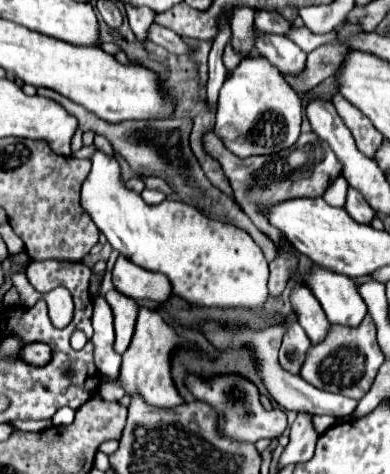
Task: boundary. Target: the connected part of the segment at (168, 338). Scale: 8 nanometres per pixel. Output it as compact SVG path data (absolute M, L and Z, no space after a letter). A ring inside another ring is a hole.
M141 306L133 340L131 340L127 352L123 354L123 364L121 364L121 370L119 370L119 378L103 376L101 380L121 386L129 396L139 394L151 406L171 408L175 404L181 404L183 400L177 394L177 390L173 386L173 380L171 380L171 374L169 374L169 352L177 344L181 344L181 340L165 324L165 320L155 310L151 310L147 306Z

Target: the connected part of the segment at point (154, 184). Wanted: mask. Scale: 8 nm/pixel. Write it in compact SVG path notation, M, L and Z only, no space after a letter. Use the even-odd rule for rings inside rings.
M141 176L141 180L145 182L145 188L151 188L151 190L159 190L159 192L163 192L163 194L171 194L171 188L163 182L163 180L159 180L159 178L155 178L155 176Z

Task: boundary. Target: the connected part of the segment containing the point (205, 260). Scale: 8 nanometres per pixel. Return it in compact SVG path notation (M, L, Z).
M97 150L91 156L91 162L93 162L93 168L81 188L81 204L89 212L89 216L95 220L97 228L107 236L113 250L117 250L127 260L133 260L133 264L145 270L165 274L171 282L173 296L181 296L193 306L225 306L225 308L247 308L247 310L263 308L263 304L269 298L269 290L267 290L269 266L261 248L253 242L253 238L245 230L233 224L205 218L201 212L191 208L189 204L183 204L177 200L147 204L143 202L139 194L127 190L125 184L119 182L121 178L119 164L115 158L109 158L101 150Z

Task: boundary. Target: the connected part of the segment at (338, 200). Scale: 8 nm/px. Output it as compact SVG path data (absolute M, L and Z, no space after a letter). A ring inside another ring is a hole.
M337 176L325 190L323 194L323 200L331 206L343 206L343 200L345 200L345 194L347 194L347 180L343 176Z

